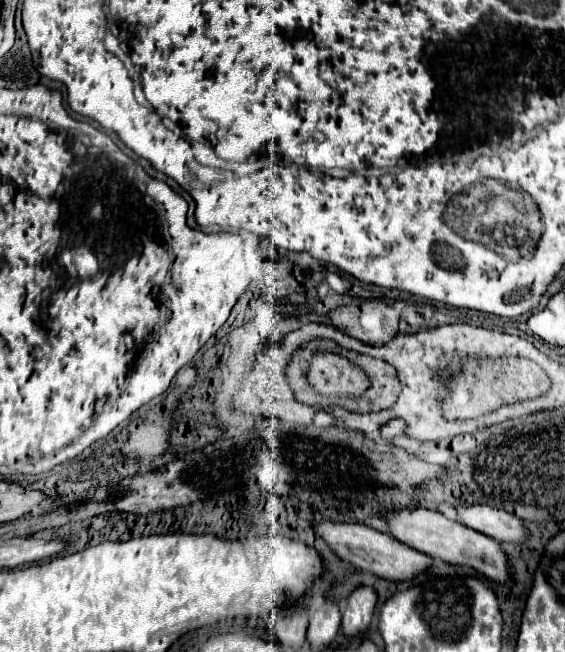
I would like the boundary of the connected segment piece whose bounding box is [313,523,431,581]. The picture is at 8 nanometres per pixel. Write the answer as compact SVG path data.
M319 523L319 525L315 525L313 533L315 533L315 537L321 537L341 561L347 561L357 569L371 571L385 579L409 581L431 565L431 559L427 555L423 555L415 549L409 549L407 545L399 543L397 539L393 539L387 533L375 531L375 529L359 525L359 523Z

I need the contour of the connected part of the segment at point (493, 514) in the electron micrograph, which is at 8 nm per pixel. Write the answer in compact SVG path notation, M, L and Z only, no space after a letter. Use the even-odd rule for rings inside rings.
M455 505L455 515L459 521L463 521L463 525L495 541L519 543L529 537L529 531L519 517L501 509L493 509L489 505Z

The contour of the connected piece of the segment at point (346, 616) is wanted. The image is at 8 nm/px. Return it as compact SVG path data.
M357 587L349 595L347 607L343 611L343 623L341 623L343 633L357 635L365 631L375 613L375 603L377 603L377 595L371 587Z

